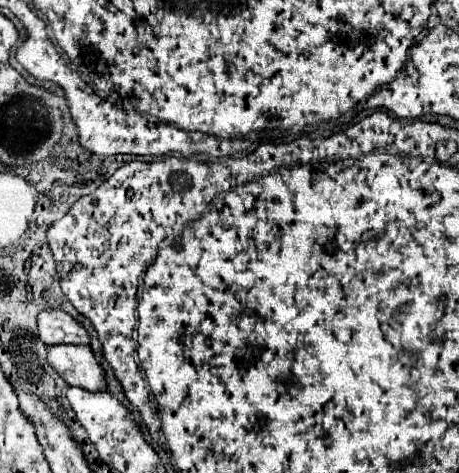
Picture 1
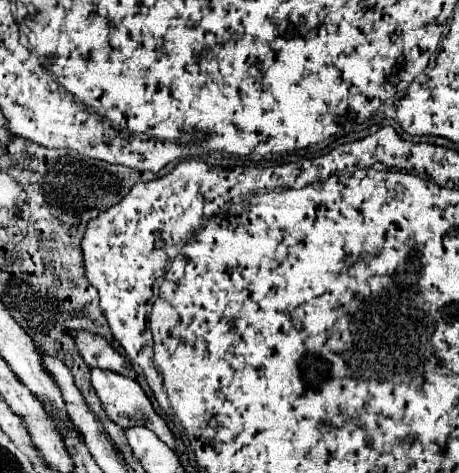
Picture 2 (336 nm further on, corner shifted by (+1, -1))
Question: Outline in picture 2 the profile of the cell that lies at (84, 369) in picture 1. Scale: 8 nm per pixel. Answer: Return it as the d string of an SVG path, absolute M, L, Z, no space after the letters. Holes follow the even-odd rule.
M92 370L92 386L102 402L102 408L106 410L108 418L118 424L120 428L134 428L134 426L144 426L144 428L150 428L164 444L168 444L174 452L176 452L176 440L174 440L174 434L172 430L168 428L166 420L162 416L156 414L156 410L152 408L148 396L144 394L144 390L140 388L140 384L136 380L130 380L130 378L124 378L124 376L118 376L116 372L106 372L106 370Z

